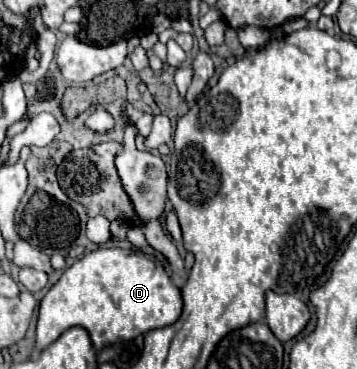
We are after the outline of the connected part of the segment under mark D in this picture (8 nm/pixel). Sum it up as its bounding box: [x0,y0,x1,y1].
[36,247,182,351]

